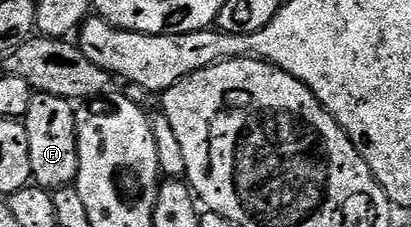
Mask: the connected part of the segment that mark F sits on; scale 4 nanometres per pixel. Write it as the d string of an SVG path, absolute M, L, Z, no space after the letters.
M54 94L33 95L30 110L24 116L26 134L30 138L30 170L35 187L55 190L76 183L78 174L78 142L76 141L76 118L73 101L54 98Z

